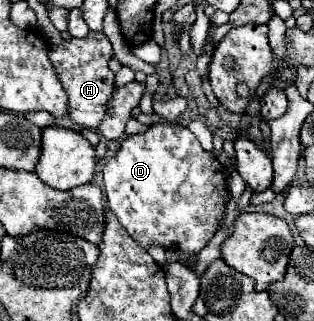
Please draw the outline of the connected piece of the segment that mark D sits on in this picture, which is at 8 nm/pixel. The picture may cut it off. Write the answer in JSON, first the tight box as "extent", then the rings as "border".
{"extent":[104,124,230,266],"border":[[[152,124],[142,134],[132,134],[122,140],[120,150],[104,166],[104,188],[108,196],[108,208],[118,216],[126,232],[144,248],[164,246],[178,248],[182,252],[184,264],[192,266],[198,252],[214,238],[216,230],[222,226],[226,204],[230,192],[226,186],[226,170],[214,158],[212,152],[206,152],[196,136],[180,124]]]}

